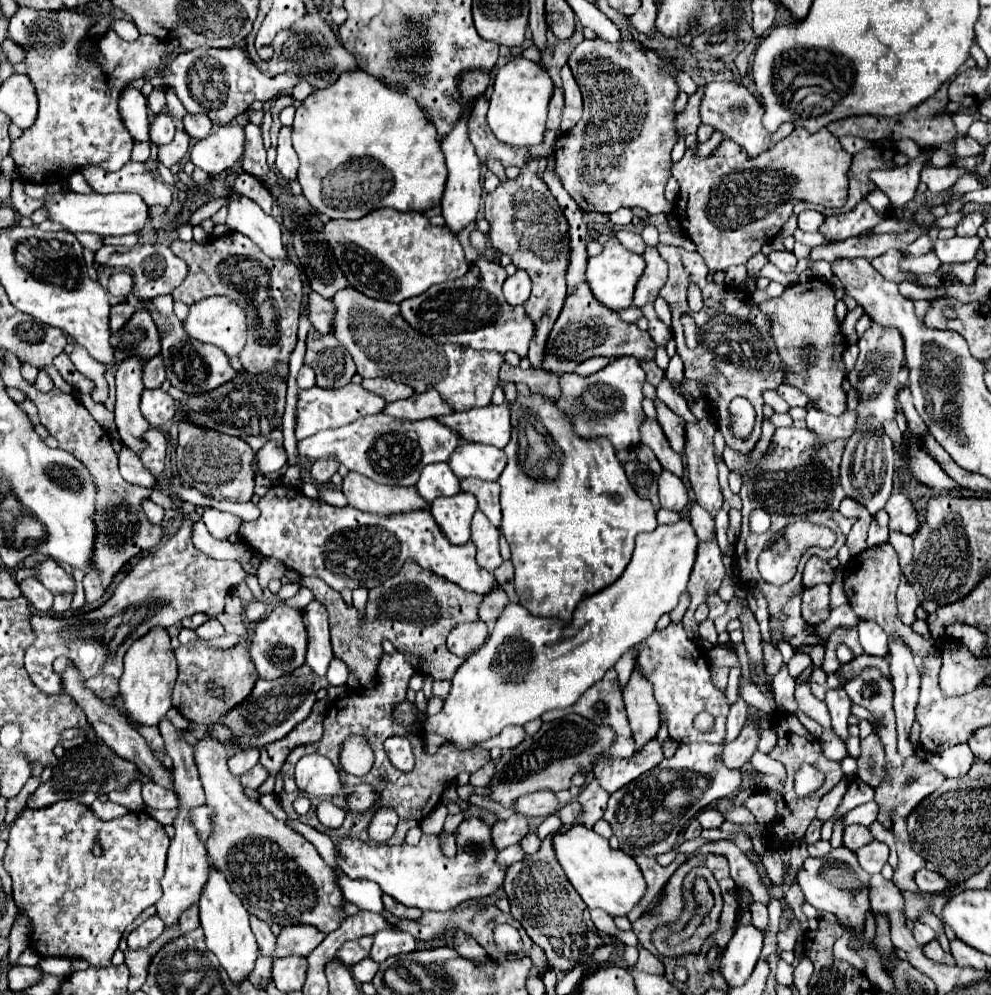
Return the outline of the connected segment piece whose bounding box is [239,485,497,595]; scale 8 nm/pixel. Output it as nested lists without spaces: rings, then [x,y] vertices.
[[[275,485],[271,487],[257,503],[261,515],[257,521],[243,521],[239,527],[239,537],[257,553],[263,557],[275,557],[285,563],[287,569],[295,569],[303,577],[319,577],[323,579],[331,589],[343,591],[343,589],[373,589],[385,579],[397,575],[405,561],[415,561],[421,569],[433,571],[465,591],[475,591],[479,595],[485,595],[497,579],[481,569],[475,563],[475,545],[465,543],[465,545],[451,545],[447,543],[445,535],[441,535],[441,529],[437,527],[433,515],[427,509],[417,509],[417,511],[405,511],[401,515],[375,515],[375,513],[361,513],[353,507],[333,507],[329,503],[323,503],[319,499],[311,499],[303,495],[297,487],[285,487],[285,485]]]

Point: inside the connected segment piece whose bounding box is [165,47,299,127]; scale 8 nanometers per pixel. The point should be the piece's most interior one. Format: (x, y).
(221, 83)

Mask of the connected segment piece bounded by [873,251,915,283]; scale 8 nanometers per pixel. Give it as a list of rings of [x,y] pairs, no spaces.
[[[887,251],[885,255],[879,255],[879,259],[875,259],[873,265],[887,281],[901,283],[905,279],[915,279],[915,273],[909,273],[909,271],[901,269],[901,265],[899,265],[901,259],[903,259],[901,251]]]

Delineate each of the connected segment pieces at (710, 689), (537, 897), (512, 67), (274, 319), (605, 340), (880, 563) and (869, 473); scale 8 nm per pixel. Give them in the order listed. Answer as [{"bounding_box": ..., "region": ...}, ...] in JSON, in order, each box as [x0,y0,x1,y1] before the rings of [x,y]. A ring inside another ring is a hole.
[{"bounding_box":[637,623,729,743],"region":[[[671,623],[665,629],[655,631],[645,641],[645,647],[639,647],[637,667],[655,687],[655,699],[661,705],[661,709],[665,711],[671,739],[675,739],[677,743],[691,743],[691,741],[723,743],[725,719],[729,713],[727,697],[719,689],[713,687],[705,655],[699,653],[697,643],[685,635],[685,631],[679,623]],[[701,711],[709,711],[715,717],[713,731],[705,733],[705,735],[693,729],[693,717]]]},{"bounding_box":[503,835,603,975],"region":[[[551,835],[543,839],[541,849],[533,857],[513,863],[507,869],[503,887],[511,903],[511,915],[521,923],[533,943],[537,943],[545,951],[549,965],[589,963],[591,967],[587,967],[583,975],[589,975],[591,971],[603,967],[601,963],[593,961],[593,953],[603,945],[603,939],[599,937],[589,917],[589,909],[585,907],[573,885],[565,879],[557,859],[553,859]]]},{"bounding_box":[487,57,553,145],"region":[[[525,57],[509,59],[495,75],[493,93],[489,99],[487,123],[495,137],[509,145],[535,145],[543,141],[547,105],[553,95],[553,79],[547,69]]]},{"bounding_box":[171,231,305,377],"region":[[[231,231],[225,237],[211,237],[207,243],[175,239],[171,243],[171,251],[189,267],[189,275],[173,291],[173,299],[183,301],[185,305],[193,305],[195,301],[211,295],[233,299],[245,313],[249,313],[247,345],[237,355],[243,367],[251,373],[277,371],[287,377],[289,355],[297,345],[297,319],[305,301],[299,269],[291,261],[281,263],[269,259],[249,237],[237,231]]]},{"bounding_box":[541,171,655,375],"region":[[[545,171],[545,183],[549,191],[555,195],[557,203],[561,203],[561,209],[565,211],[565,217],[569,219],[569,247],[571,247],[571,263],[569,263],[569,275],[567,275],[567,301],[565,307],[555,321],[547,347],[545,347],[545,359],[541,363],[541,369],[561,375],[561,373],[573,373],[575,367],[591,357],[621,357],[621,355],[633,355],[637,359],[643,357],[655,357],[655,343],[649,337],[647,331],[637,329],[635,323],[625,323],[617,317],[615,311],[609,311],[607,307],[601,307],[585,283],[585,263],[587,263],[587,251],[585,251],[585,239],[587,239],[587,225],[583,223],[583,211],[577,207],[573,197],[565,191],[565,187],[555,179],[549,171]]]},{"bounding_box":[843,543,937,658],"region":[[[891,543],[877,545],[867,549],[861,557],[853,557],[853,559],[863,559],[861,565],[851,564],[845,567],[845,579],[843,579],[843,591],[845,597],[849,601],[849,605],[853,607],[855,615],[859,619],[869,619],[875,621],[877,625],[881,625],[887,635],[897,633],[901,635],[903,640],[908,644],[913,654],[918,654],[922,658],[927,655],[933,655],[937,651],[937,645],[934,640],[926,640],[919,634],[915,633],[909,626],[901,623],[896,603],[897,585],[899,585],[899,559],[895,549]],[[865,559],[870,559],[870,564],[865,565]]]},{"bounding_box":[839,325,903,515],"region":[[[873,325],[861,339],[859,339],[859,359],[855,367],[847,373],[847,379],[851,387],[859,393],[857,403],[857,425],[855,433],[845,439],[843,459],[839,465],[839,485],[847,493],[847,497],[861,503],[871,515],[875,515],[879,509],[883,509],[885,501],[891,495],[893,487],[893,441],[885,433],[883,423],[889,419],[895,419],[897,411],[897,395],[899,395],[899,383],[897,375],[903,367],[903,347],[901,347],[901,335],[897,331],[881,331],[881,327]]]}]

